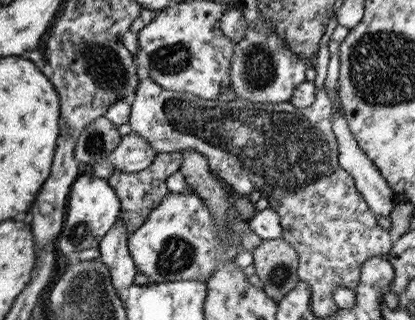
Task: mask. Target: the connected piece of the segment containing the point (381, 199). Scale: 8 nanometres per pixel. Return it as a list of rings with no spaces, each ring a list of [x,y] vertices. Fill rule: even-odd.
[[[338,109],[332,113],[331,123],[333,133],[337,138],[339,165],[352,176],[358,192],[360,192],[364,200],[368,202],[368,206],[372,209],[372,212],[376,214],[376,216],[380,214],[380,216],[389,218],[392,209],[396,205],[395,194],[385,181],[385,178],[380,174],[378,168],[374,166],[372,160],[370,160],[370,158],[366,156],[366,153],[359,147],[357,140],[350,130],[343,109]]]

